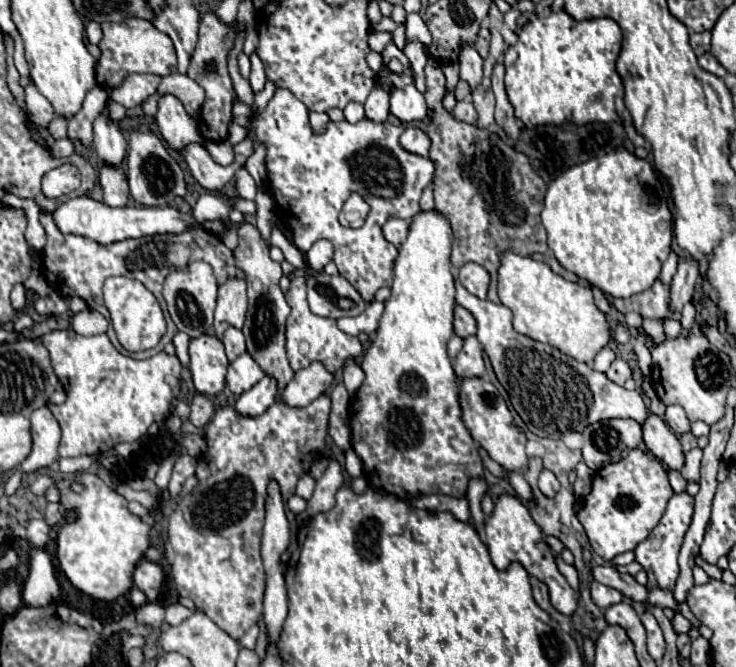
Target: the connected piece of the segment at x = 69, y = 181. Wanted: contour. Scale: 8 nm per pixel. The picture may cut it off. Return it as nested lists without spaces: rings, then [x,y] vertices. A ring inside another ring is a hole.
[[[62,165],[48,171],[42,179],[42,191],[50,197],[68,195],[80,185],[80,173],[74,165]]]

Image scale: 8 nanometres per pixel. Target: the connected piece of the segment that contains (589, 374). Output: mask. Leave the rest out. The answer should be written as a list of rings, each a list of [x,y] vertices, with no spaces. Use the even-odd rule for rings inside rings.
[[[460,283],[456,285],[456,303],[468,309],[480,325],[480,345],[488,355],[500,385],[508,391],[514,411],[522,417],[534,435],[546,439],[562,439],[566,431],[584,431],[588,425],[602,419],[630,417],[638,423],[646,419],[648,409],[638,391],[626,391],[614,381],[608,381],[606,373],[598,373],[588,363],[562,355],[554,347],[540,351],[530,345],[528,351],[526,341],[530,339],[514,331],[512,311],[508,307],[496,305],[492,301],[480,301]]]

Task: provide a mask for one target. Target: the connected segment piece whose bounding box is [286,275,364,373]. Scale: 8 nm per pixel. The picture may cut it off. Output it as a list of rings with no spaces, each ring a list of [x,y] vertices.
[[[294,275],[290,279],[290,289],[286,291],[286,301],[292,307],[292,313],[286,319],[286,351],[288,351],[288,361],[294,371],[304,369],[312,361],[320,359],[328,371],[340,373],[344,369],[346,359],[360,359],[364,355],[364,347],[358,341],[358,337],[352,337],[352,335],[346,335],[344,331],[340,331],[336,325],[336,319],[318,317],[308,309],[304,275]]]

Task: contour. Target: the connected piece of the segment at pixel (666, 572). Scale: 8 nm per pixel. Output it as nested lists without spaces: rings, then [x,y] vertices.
[[[686,491],[682,493],[674,493],[668,501],[666,513],[662,515],[660,523],[656,525],[656,529],[648,535],[646,541],[642,541],[636,549],[636,563],[640,563],[644,567],[644,571],[648,573],[648,605],[652,607],[668,607],[676,611],[676,601],[672,601],[672,585],[676,585],[676,577],[680,575],[680,567],[678,567],[678,553],[680,553],[680,545],[684,541],[684,533],[688,531],[690,519],[692,519],[692,505],[694,505],[694,497],[690,497]]]

